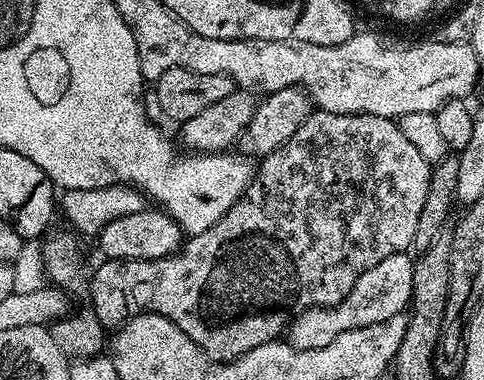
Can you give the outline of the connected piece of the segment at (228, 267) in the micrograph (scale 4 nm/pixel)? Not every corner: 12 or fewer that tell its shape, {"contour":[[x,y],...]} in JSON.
{"contour":[[314,110],[179,252],[90,276],[214,362],[408,252],[432,165]]}

